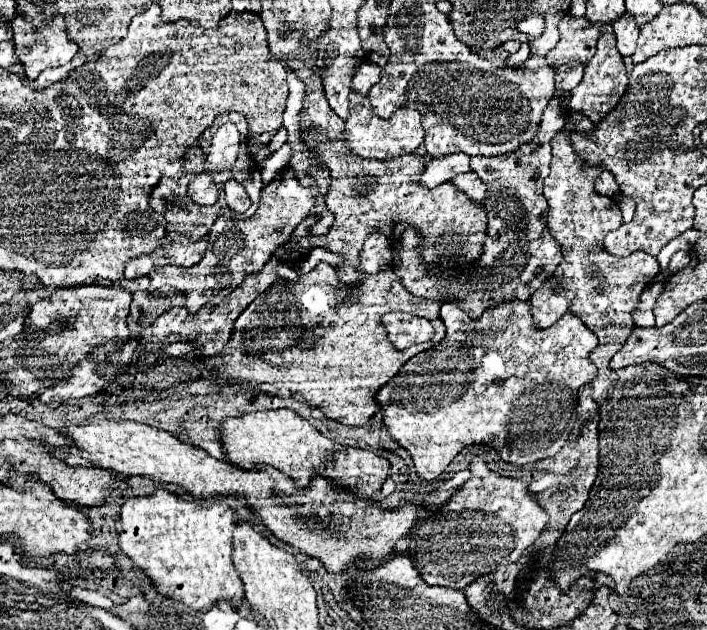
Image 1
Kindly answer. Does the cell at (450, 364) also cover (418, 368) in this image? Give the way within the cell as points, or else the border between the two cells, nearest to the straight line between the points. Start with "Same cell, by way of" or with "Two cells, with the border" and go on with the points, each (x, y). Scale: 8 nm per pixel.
Same cell, by way of (434, 362)

